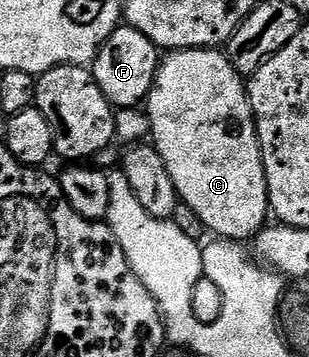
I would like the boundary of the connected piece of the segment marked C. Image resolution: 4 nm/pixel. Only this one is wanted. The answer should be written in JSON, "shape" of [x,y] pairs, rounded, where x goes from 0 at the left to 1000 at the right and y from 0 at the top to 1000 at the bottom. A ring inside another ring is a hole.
{"shape":[[[702,132],[550,146],[508,193],[476,275],[479,294],[489,395],[508,409],[515,434],[528,434],[540,479],[553,479],[576,555],[657,613],[680,655],[757,681],[793,681],[803,664],[806,672],[828,667],[877,608],[871,538],[799,238],[738,157]]]}

